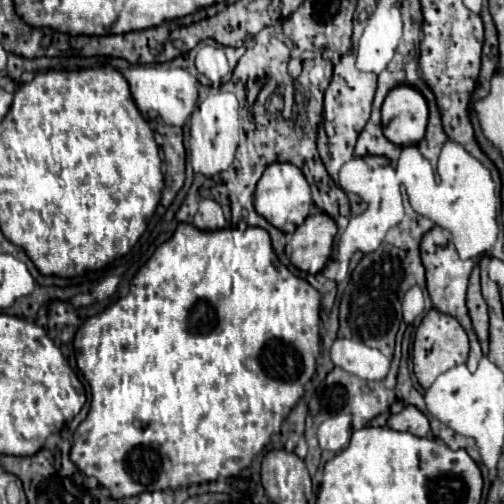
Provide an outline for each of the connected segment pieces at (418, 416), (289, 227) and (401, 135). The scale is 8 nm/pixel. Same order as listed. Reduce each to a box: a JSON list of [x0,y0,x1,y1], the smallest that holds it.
[[388,406,430,436],[254,164,312,234],[382,86,428,146]]

